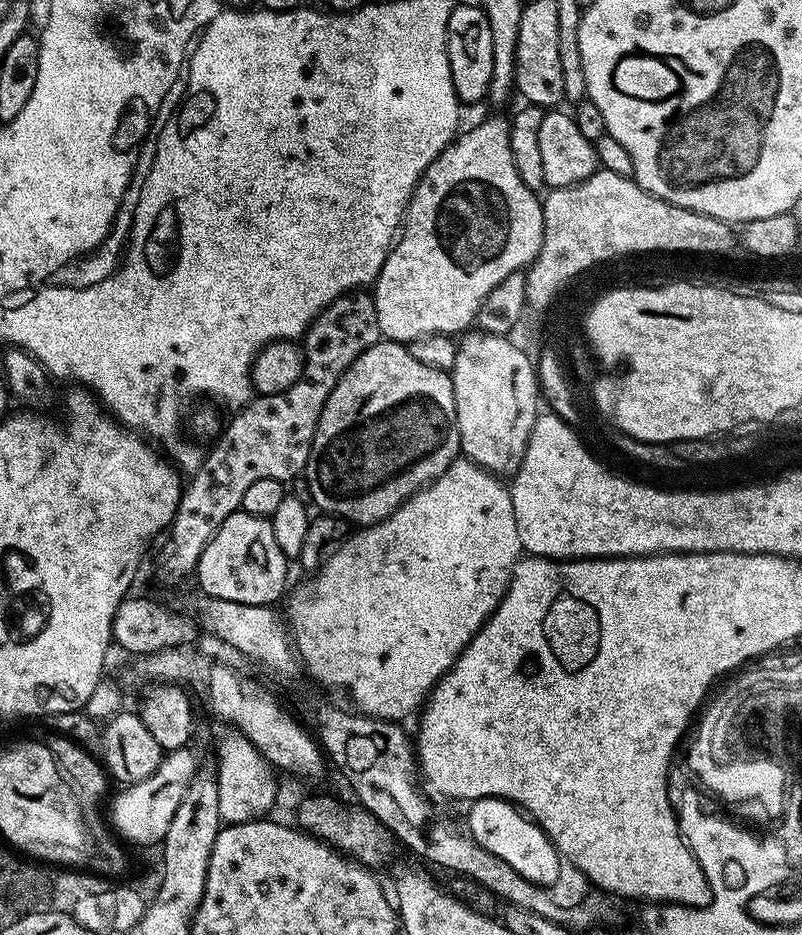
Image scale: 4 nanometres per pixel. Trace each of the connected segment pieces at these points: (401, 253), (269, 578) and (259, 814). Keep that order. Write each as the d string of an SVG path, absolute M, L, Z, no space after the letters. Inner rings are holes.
M492 116L469 132L461 131L430 162L404 211L404 222L374 285L380 335L409 345L423 336L464 334L476 324L476 315L492 290L511 276L523 273L542 250L544 205L541 197L518 178L510 154L509 121Z
M243 510L230 514L222 526L210 538L206 550L194 573L194 580L200 583L199 591L219 600L229 600L239 604L275 605L280 595L283 597L284 583L288 580L289 557L278 550L274 538L272 521L267 516L246 514Z
M221 723L216 732L216 756L220 759L220 769L215 769L214 775L218 784L218 810L220 819L225 825L244 824L247 820L259 820L267 817L268 812L276 804L276 779L274 771L267 758L238 729L231 724Z

